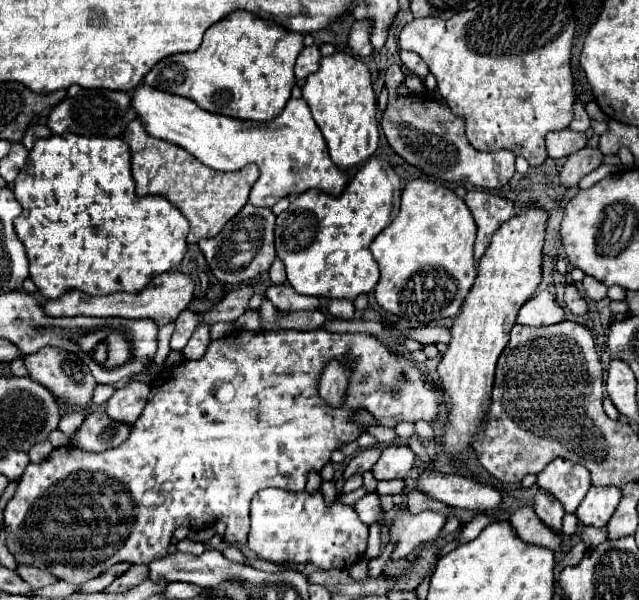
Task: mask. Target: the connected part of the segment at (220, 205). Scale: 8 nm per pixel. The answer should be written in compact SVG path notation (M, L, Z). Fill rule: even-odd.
M139 118L131 120L123 132L123 140L131 148L131 174L135 180L135 190L139 196L157 194L167 198L179 212L189 220L191 230L187 236L189 244L195 244L201 238L213 238L221 232L223 224L233 218L247 202L249 190L257 180L257 166L247 164L237 172L217 172L197 162L187 150L177 144L157 140L145 134L145 128Z

